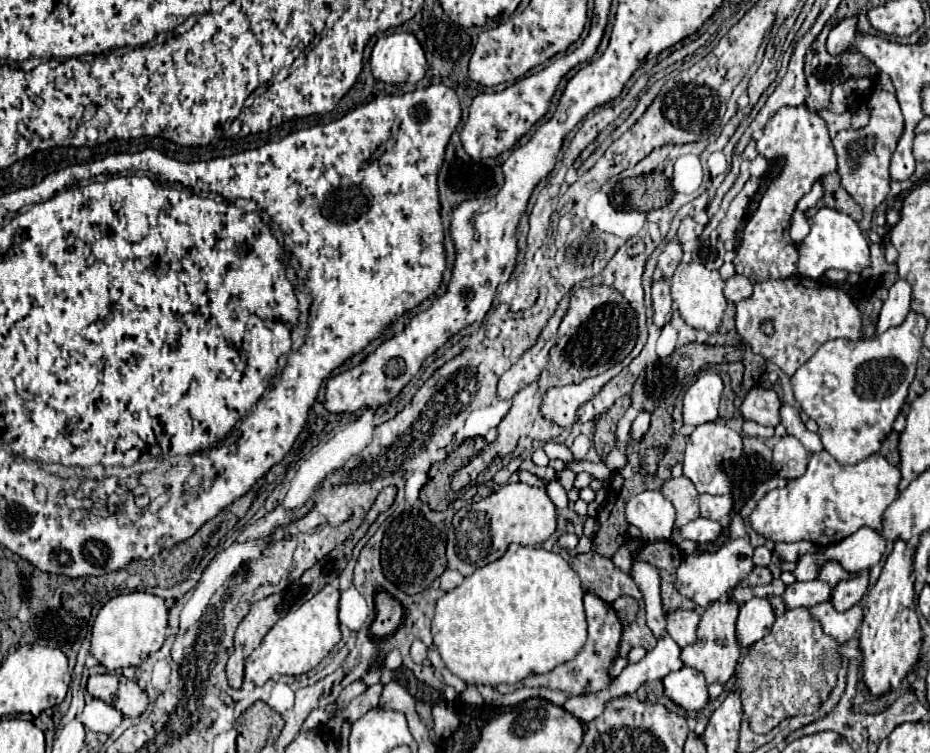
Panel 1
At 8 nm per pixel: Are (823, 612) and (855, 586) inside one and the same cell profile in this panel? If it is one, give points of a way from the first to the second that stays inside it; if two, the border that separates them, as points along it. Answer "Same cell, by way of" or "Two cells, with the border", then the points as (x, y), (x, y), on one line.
Two cells, with the border (830, 602), (834, 606), (834, 609), (836, 609), (836, 611), (839, 612), (848, 611), (848, 609), (851, 609), (854, 605), (858, 604)

